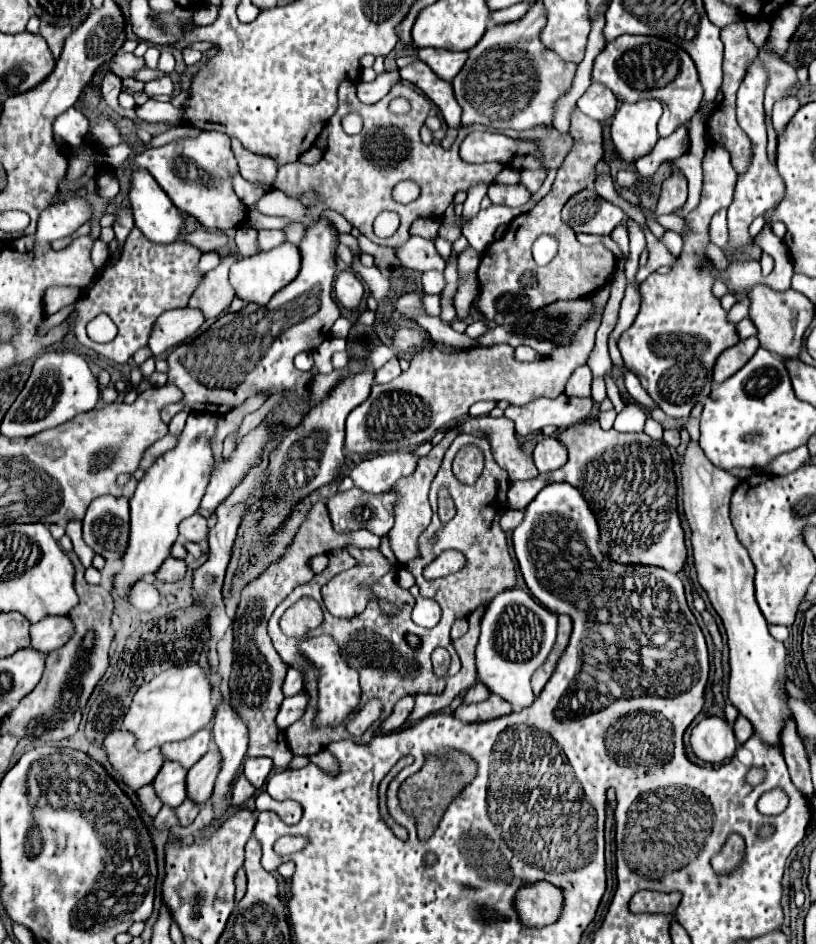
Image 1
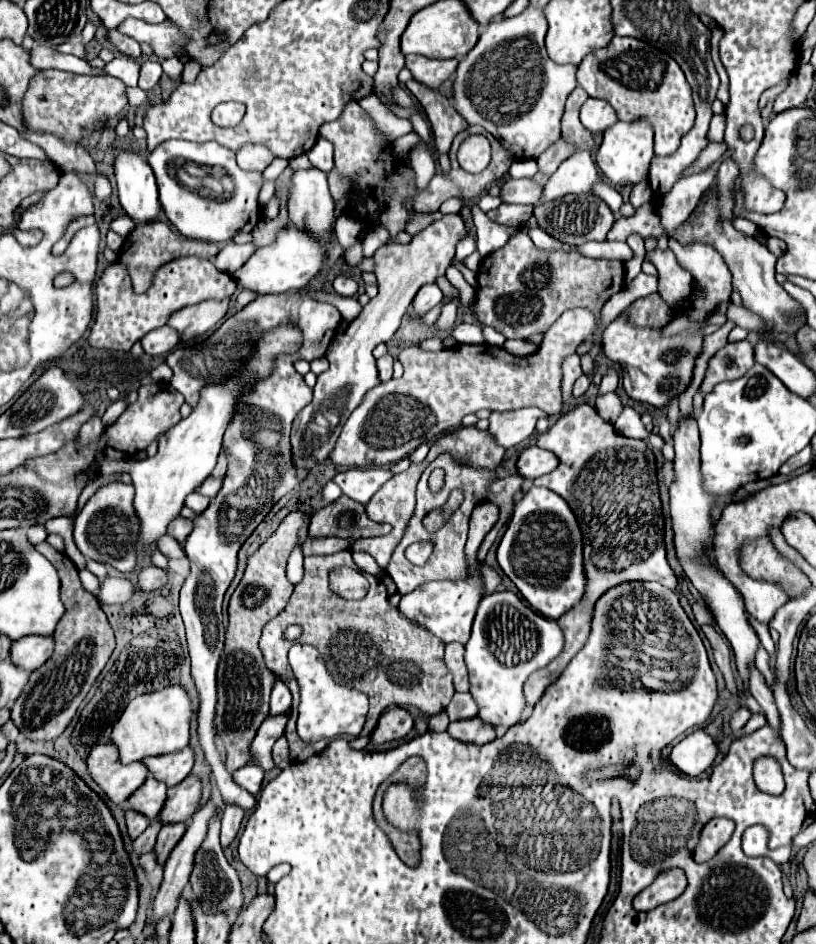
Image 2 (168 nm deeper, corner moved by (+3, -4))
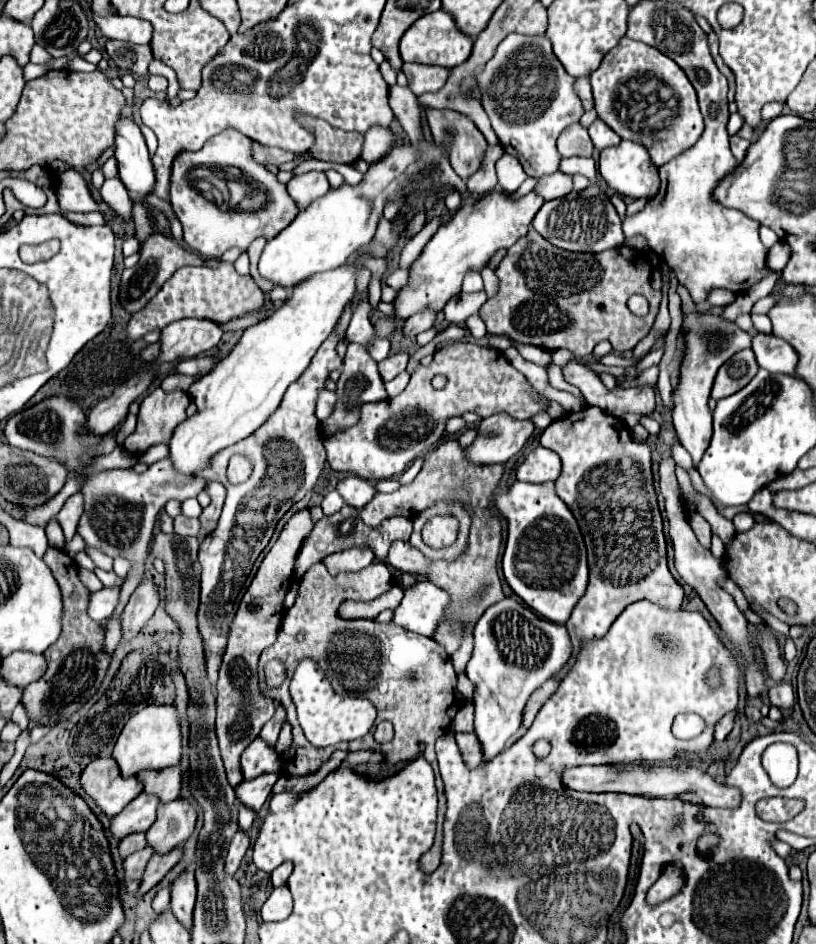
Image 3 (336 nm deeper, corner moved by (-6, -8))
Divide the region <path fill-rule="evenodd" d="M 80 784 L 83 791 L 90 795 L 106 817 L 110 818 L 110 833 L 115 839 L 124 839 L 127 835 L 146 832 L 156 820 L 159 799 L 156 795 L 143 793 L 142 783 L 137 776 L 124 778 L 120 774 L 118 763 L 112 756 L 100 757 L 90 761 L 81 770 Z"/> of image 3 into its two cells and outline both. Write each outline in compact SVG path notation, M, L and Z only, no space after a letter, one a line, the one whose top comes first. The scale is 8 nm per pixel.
M112 756L90 761L81 770L80 784L106 817L112 818L143 793L137 776L124 778Z
M140 793L118 815L110 818L110 833L115 839L146 832L156 820L159 799L156 795Z

